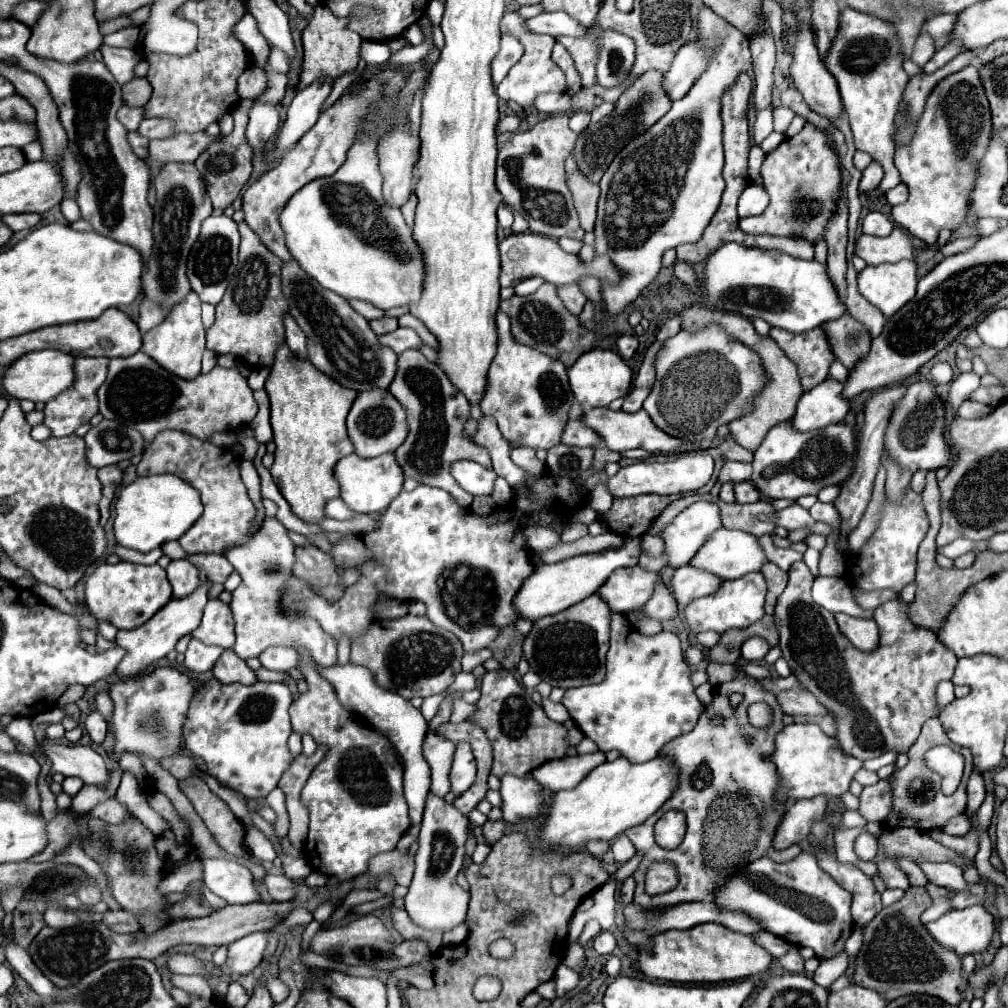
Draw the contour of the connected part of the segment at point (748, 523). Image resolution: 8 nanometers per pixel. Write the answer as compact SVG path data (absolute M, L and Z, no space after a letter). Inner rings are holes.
M716 497L714 503L718 503L718 507L722 511L722 525L726 529L740 529L740 531L752 533L756 537L770 535L776 529L776 525L772 525L772 521L758 521L756 519L756 515L760 515L760 513L764 513L764 515L776 513L776 509L768 501L756 501L750 505L740 505L740 503L728 505Z

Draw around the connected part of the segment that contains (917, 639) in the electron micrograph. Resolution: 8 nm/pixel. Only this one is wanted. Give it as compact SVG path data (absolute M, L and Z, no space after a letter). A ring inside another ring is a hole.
M804 561L794 563L788 575L788 585L774 611L780 635L778 647L800 685L814 693L834 717L840 749L862 761L890 749L906 753L922 725L938 717L936 687L940 681L952 679L958 663L956 655L940 643L936 633L916 627L908 619L908 605L900 599L878 607L880 649L864 653L840 633L834 615L814 603L810 595L814 577Z

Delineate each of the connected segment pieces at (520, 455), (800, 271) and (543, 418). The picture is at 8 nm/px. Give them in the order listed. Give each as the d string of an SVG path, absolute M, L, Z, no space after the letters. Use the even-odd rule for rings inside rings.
M522 447L512 449L512 461L516 465L524 467L532 475L540 475L542 469L544 469L544 465L536 459L536 451L534 449L522 449Z
M738 243L722 245L708 257L704 287L710 307L736 311L744 317L762 317L772 327L792 333L816 329L848 313L828 277L826 263L796 259L776 249L742 247Z
M498 311L498 315L496 315L496 325L498 325L500 343L498 343L498 353L496 353L492 365L490 365L490 371L488 371L488 389L486 389L486 395L480 403L482 413L496 419L504 439L516 441L522 447L550 449L550 447L560 443L562 429L564 429L566 419L568 419L568 409L574 401L574 395L572 395L570 385L568 385L566 367L564 367L562 361L550 359L548 355L544 355L544 353L540 353L540 351L536 351L528 345L518 343L512 337L512 331L510 331L510 317L504 315L502 311Z

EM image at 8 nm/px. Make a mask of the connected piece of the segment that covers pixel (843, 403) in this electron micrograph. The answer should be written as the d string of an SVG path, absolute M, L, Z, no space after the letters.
M828 377L814 389L806 391L796 407L796 415L792 423L798 431L812 431L822 429L832 423L842 423L850 403L842 397L842 383Z

